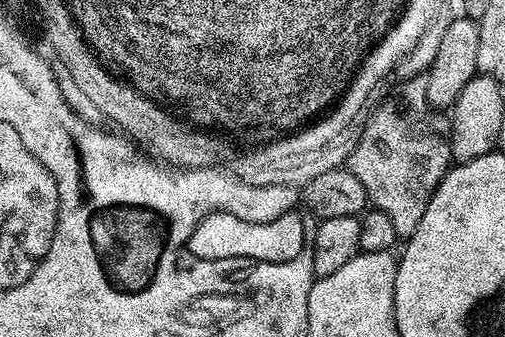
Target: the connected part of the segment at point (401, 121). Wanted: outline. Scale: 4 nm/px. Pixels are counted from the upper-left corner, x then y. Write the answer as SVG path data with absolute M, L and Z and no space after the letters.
M419 76L401 81L397 90L373 112L363 123L359 131L356 146L350 152L346 168L362 180L366 188L369 203L375 209L386 212L394 223L394 232L398 236L407 236L418 228L422 216L426 213L426 204L434 196L440 181L444 179L453 165L452 157L452 123L447 113L441 112L432 106L426 94L427 77Z

